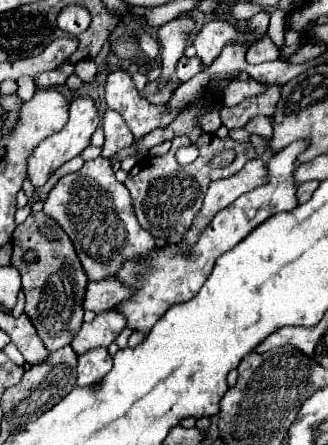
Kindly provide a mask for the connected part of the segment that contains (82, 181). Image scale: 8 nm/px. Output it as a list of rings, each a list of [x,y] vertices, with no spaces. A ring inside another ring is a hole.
[[[105,157],[87,161],[79,171],[61,177],[49,191],[43,211],[53,217],[73,241],[89,281],[115,277],[125,261],[163,249],[157,245],[157,239],[137,223],[129,191],[115,179],[109,159]]]

